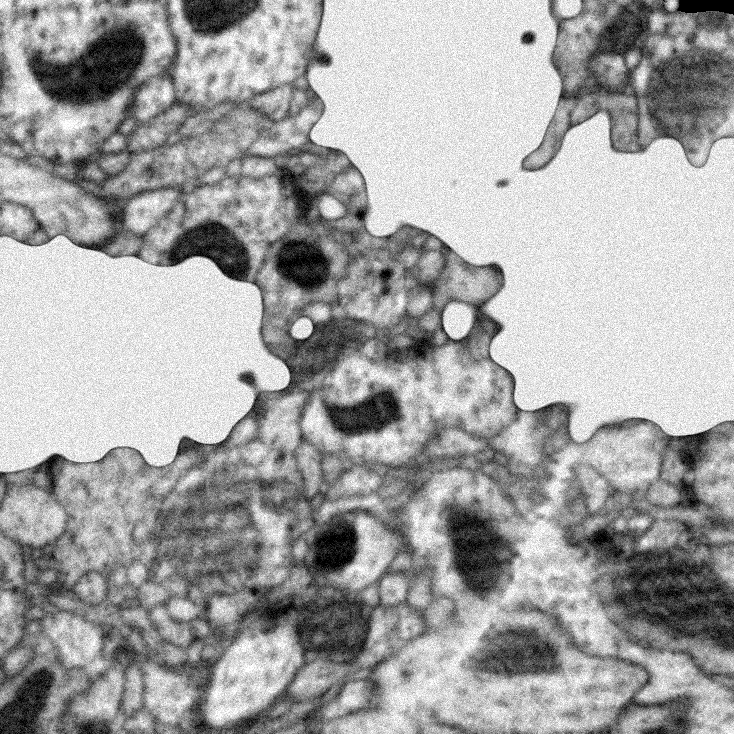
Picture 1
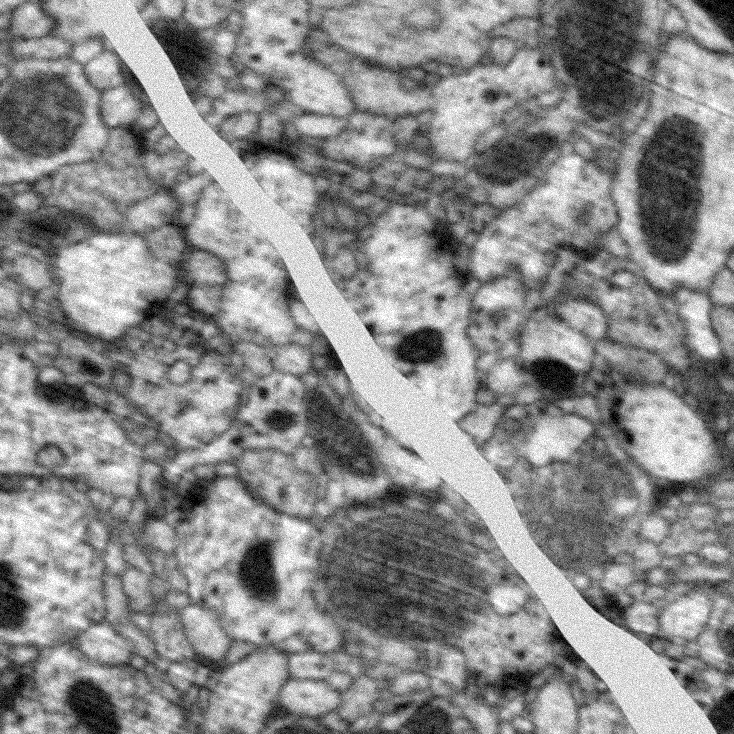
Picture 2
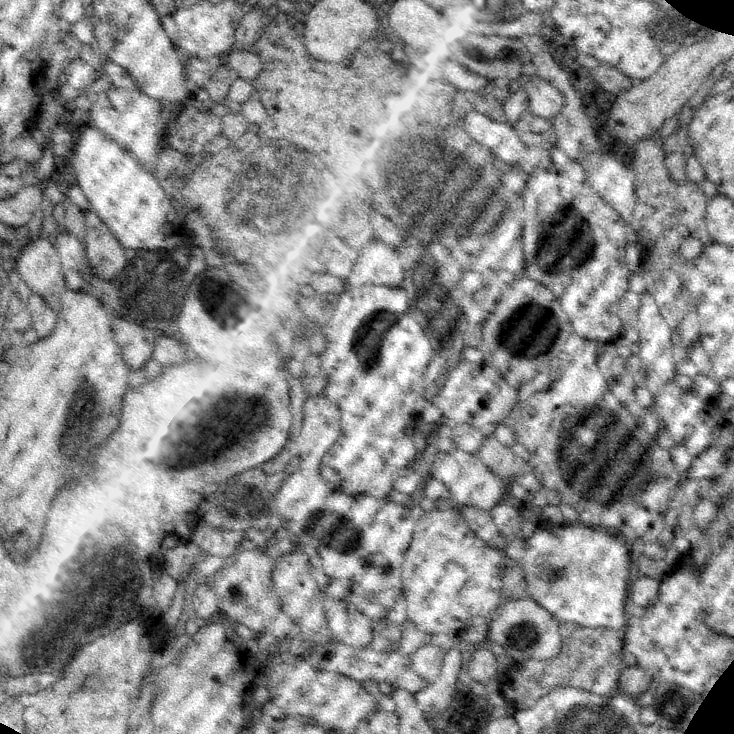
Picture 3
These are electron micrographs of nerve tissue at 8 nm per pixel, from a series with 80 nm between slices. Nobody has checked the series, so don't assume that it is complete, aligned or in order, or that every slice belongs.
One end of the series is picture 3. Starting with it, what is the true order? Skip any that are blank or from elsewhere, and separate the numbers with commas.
3, 1, 2

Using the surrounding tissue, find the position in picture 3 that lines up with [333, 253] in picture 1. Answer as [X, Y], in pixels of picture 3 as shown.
[533, 363]

